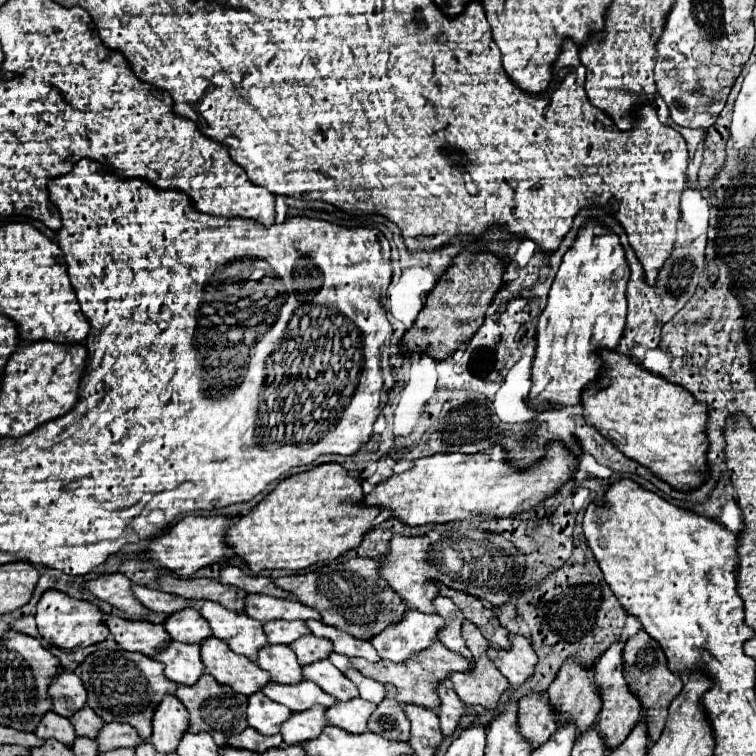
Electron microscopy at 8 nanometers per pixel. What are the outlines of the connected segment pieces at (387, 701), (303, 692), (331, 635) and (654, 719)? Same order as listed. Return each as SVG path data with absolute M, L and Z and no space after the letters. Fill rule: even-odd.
M385 684L385 698L377 704L377 710L369 716L367 728L387 740L407 742L409 738L409 722L403 714L403 708L395 702L395 688Z
M301 680L297 684L279 684L279 682L267 682L261 690L267 698L287 706L293 712L299 710L307 710L313 704L321 704L321 706L333 706L335 700L331 696L327 696L319 686L315 686L309 680Z
M305 620L305 624L311 630L311 634L321 636L321 638L329 638L333 642L333 650L339 652L339 654L359 656L359 658L365 658L369 662L377 662L379 660L379 656L377 656L377 652L371 646L369 640L359 640L359 638L355 638L355 636L335 628L335 626L327 626L321 620Z
M643 628L631 636L623 648L623 662L625 662L625 680L631 688L631 692L635 692L641 698L643 704L643 716L647 720L649 726L649 738L655 742L663 728L665 728L665 720L667 720L667 710L671 700L681 692L683 688L683 680L677 672L671 672L667 666L667 658L663 648L659 646L659 642L655 642Z

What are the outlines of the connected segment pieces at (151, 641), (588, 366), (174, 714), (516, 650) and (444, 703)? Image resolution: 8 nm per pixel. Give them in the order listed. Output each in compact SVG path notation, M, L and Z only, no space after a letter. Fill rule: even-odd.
M109 618L105 622L113 640L129 652L141 652L145 656L155 654L167 646L169 634L161 624L153 624L147 620L125 620L125 618Z
M589 218L579 228L579 234L573 246L565 252L559 272L549 290L549 302L543 314L539 316L537 340L535 340L535 362L533 362L533 372L531 372L533 386L529 392L529 402L537 402L537 404L557 402L563 406L573 406L581 402L583 388L595 382L601 372L601 360L597 352L601 348L613 350L623 334L625 316L627 316L627 298L625 298L627 282L629 282L629 266L627 266L625 250L619 242L619 236L611 232L607 226L599 224L595 218ZM619 266L625 268L625 276L615 280L613 272Z
M173 694L163 696L153 714L153 746L159 752L175 752L175 746L187 728L187 708L183 702Z
M509 634L509 642L511 642L511 648L507 648L507 650L499 650L499 648L491 646L487 650L487 656L515 688L533 674L537 654L533 652L531 642L525 636Z
M443 680L437 684L437 694L439 694L439 708L435 710L437 716L439 716L439 722L441 722L441 732L443 736L449 736L453 734L453 730L457 728L459 724L459 718L463 716L465 708L463 708L463 702L455 696L453 692L453 686L449 680Z

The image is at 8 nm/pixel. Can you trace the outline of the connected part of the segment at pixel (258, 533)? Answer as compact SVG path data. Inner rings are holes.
M339 462L313 466L307 472L281 480L277 488L263 498L263 502L259 502L249 514L237 518L237 522L229 528L227 542L249 564L253 574L265 568L287 568L297 572L301 568L309 568L315 562L335 560L361 544L363 536L373 528L373 522L381 512L379 506L365 506L363 496L361 480L351 476Z

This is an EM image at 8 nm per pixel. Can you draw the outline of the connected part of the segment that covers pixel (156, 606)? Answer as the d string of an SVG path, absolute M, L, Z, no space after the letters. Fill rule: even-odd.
M131 584L131 592L133 596L149 610L153 612L163 612L163 614L173 614L181 608L187 606L185 598L179 598L175 594L167 594L155 588L147 588L147 586L139 586L139 584Z

